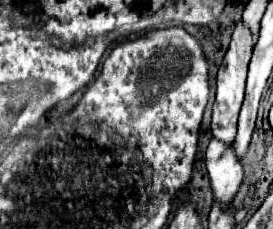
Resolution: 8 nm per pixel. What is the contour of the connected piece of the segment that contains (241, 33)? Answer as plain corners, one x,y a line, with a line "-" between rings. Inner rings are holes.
238,21
234,27
234,33
232,33
230,47
228,47
224,61
222,61
218,75
216,75
216,101
214,101
214,113
212,113
212,135
216,139
222,139
224,143
234,141
234,135
236,135
236,123
238,123
238,113
240,113
242,99
244,99
244,83
246,83
246,71
248,71
252,47
254,47
254,43
252,43
250,27
246,27
244,21

